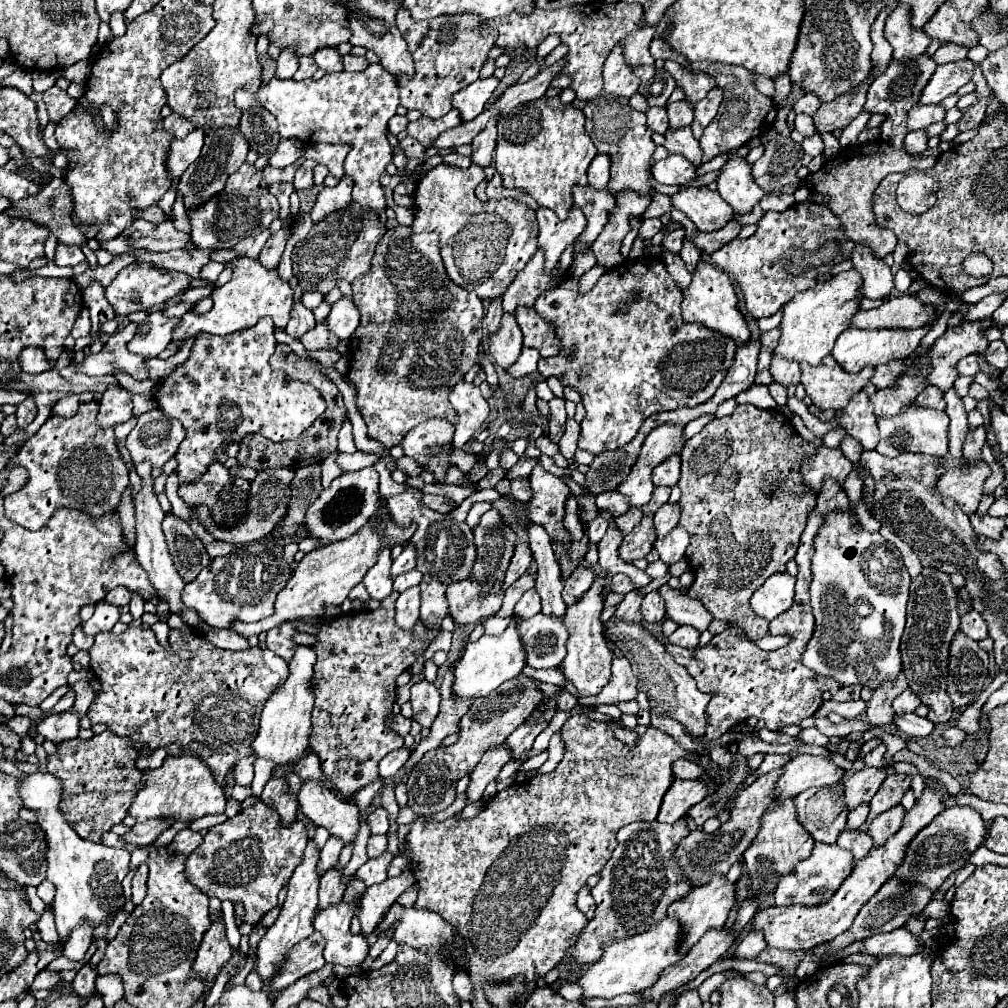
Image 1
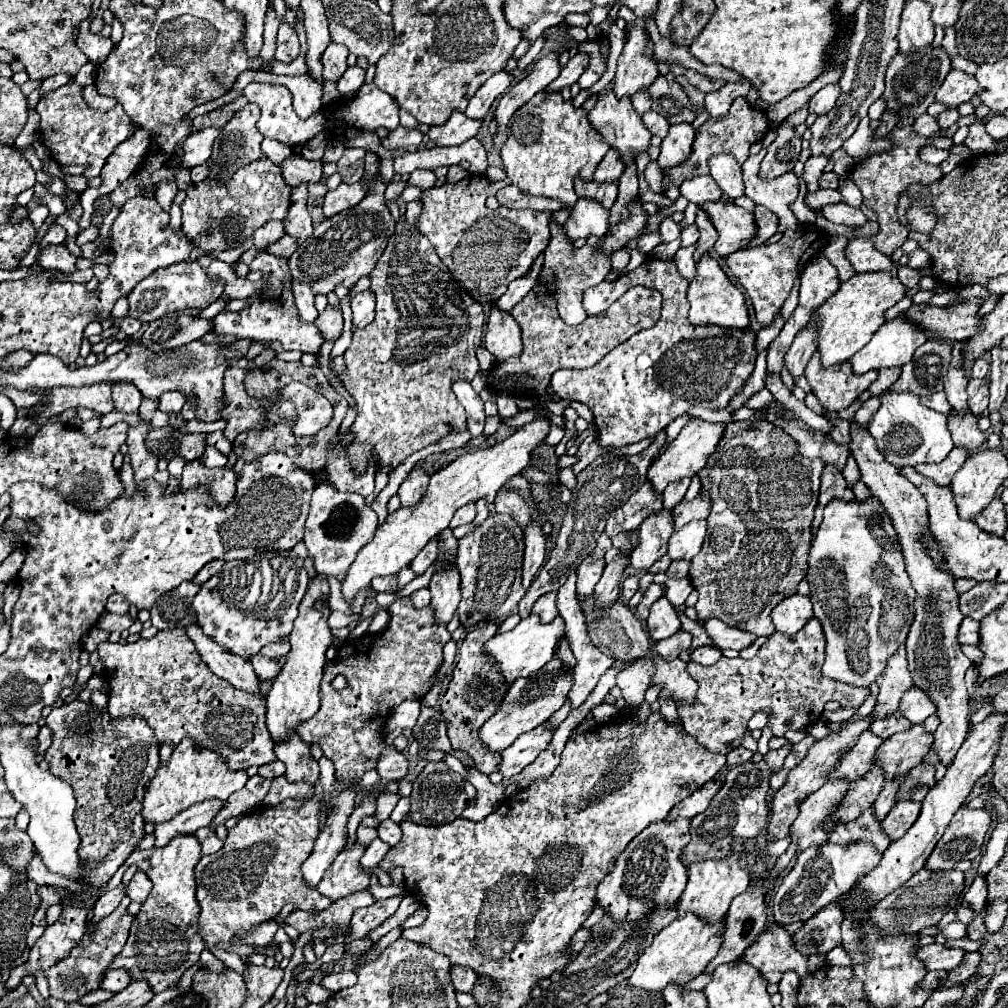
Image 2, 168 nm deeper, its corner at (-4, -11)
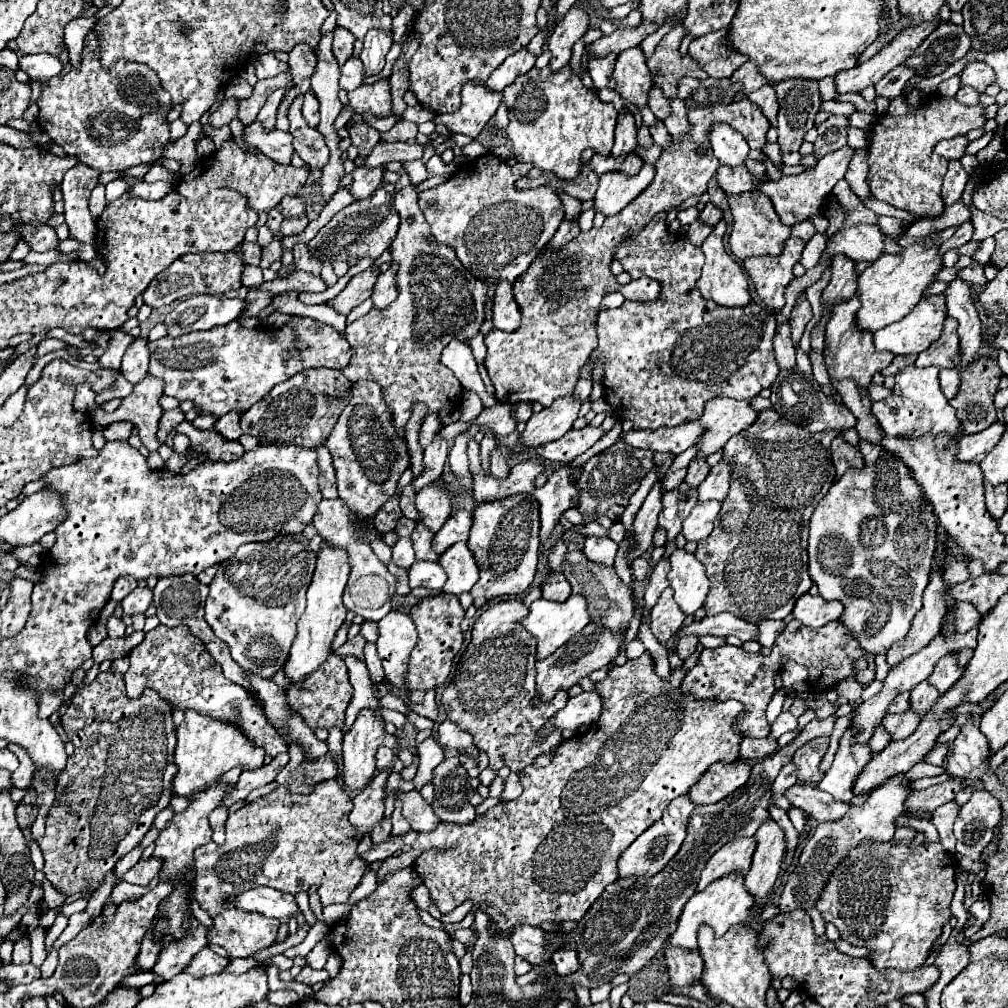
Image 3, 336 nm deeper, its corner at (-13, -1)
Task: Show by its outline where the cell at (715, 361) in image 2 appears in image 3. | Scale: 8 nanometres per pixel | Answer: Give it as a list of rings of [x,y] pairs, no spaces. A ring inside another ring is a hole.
[[[657,213],[637,237],[621,241],[615,251],[615,259],[631,279],[649,277],[661,283],[661,297],[657,297],[657,301],[625,301],[619,309],[599,311],[599,347],[591,355],[591,361],[595,361],[595,357],[605,357],[603,385],[605,401],[613,409],[611,413],[617,421],[633,421],[635,429],[675,427],[685,421],[695,421],[701,417],[711,397],[727,395],[733,399],[751,399],[771,387],[779,373],[771,343],[775,335],[775,315],[757,303],[729,309],[703,299],[697,289],[697,273],[701,273],[705,259],[703,251],[693,245],[687,235],[669,233],[665,217],[667,213]],[[703,325],[717,325],[717,329],[697,329]]]

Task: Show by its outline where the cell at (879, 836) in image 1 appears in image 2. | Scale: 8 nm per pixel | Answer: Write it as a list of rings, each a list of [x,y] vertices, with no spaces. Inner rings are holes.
[[[902,801],[892,807],[892,811],[882,821],[882,831],[890,837],[890,841],[900,839],[916,821],[920,813],[920,803],[916,801]]]

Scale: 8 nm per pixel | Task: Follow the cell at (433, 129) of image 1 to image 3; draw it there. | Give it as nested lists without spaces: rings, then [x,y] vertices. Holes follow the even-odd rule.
[[[467,83],[461,91],[461,109],[455,113],[435,115],[435,123],[443,123],[451,133],[463,133],[469,137],[477,137],[487,121],[495,115],[501,103],[499,91],[485,89],[483,83]]]

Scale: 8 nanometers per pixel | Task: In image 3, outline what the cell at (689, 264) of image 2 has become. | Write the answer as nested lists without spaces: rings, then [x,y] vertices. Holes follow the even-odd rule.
[[[697,219],[695,223],[691,223],[691,225],[689,225],[687,237],[691,239],[691,243],[701,245],[701,243],[705,241],[705,237],[707,237],[711,231],[713,231],[713,227],[711,227],[711,225],[705,225],[701,219]]]

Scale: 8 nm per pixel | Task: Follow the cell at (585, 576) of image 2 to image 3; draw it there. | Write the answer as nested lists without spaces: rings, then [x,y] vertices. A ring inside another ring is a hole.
[[[585,537],[583,553],[587,555],[587,559],[591,559],[595,563],[613,565],[613,559],[617,553],[617,543],[611,541],[609,537]]]

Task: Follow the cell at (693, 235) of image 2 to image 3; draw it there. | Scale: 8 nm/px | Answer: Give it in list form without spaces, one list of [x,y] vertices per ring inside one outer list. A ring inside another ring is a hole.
[[[707,203],[707,205],[705,205],[705,209],[701,211],[701,219],[703,219],[705,223],[711,223],[711,225],[715,225],[715,223],[719,223],[719,221],[723,219],[723,211],[721,211],[717,205],[713,205],[713,203]]]

